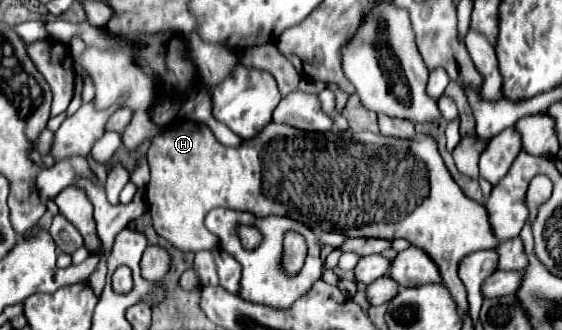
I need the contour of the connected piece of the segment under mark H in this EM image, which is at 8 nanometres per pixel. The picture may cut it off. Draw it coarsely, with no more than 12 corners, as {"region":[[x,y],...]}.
{"region":[[177,119],[147,203],[181,251],[215,207],[403,237],[453,287],[495,249],[437,143]]}

